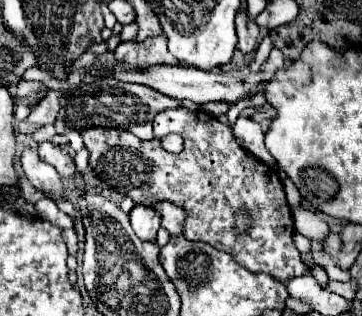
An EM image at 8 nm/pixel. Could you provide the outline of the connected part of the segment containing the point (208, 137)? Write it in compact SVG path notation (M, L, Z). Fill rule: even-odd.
M171 108L165 110L161 114L155 116L153 122L153 130L157 140L151 142L143 142L141 138L137 138L135 134L123 130L123 128L103 128L103 126L91 126L81 130L85 146L91 154L89 158L89 166L97 172L97 176L107 182L111 188L115 188L117 192L123 192L127 196L133 198L135 204L145 204L151 206L155 202L173 202L185 208L187 212L187 220L185 220L185 228L183 234L187 240L201 240L211 244L213 248L231 254L241 266L245 266L251 272L265 272L271 274L273 278L281 280L281 282L289 282L291 278L303 276L305 274L305 264L301 262L301 254L293 244L293 216L291 216L291 208L285 200L285 192L283 192L283 182L277 174L275 168L263 164L261 160L257 160L253 154L245 152L233 138L233 132L227 124L221 124L215 116L203 112L203 110L187 110L187 108ZM169 132L177 132L183 136L185 140L185 148L181 154L169 154L167 150L161 148L159 138L169 134ZM239 210L247 210L247 214L251 214L251 228L245 234L239 234L235 230L235 212Z

